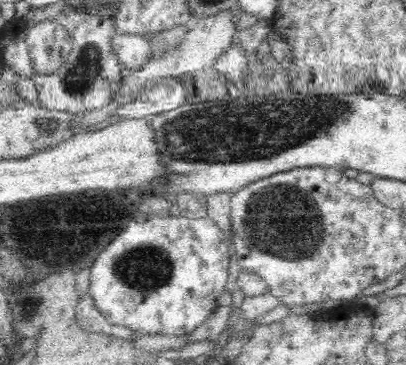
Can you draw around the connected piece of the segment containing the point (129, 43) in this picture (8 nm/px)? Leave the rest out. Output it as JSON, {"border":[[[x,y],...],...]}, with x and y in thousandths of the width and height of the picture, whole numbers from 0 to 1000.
{"border":[[[283,82],[268,118],[300,184],[335,192],[377,156],[367,132],[369,99]]]}

